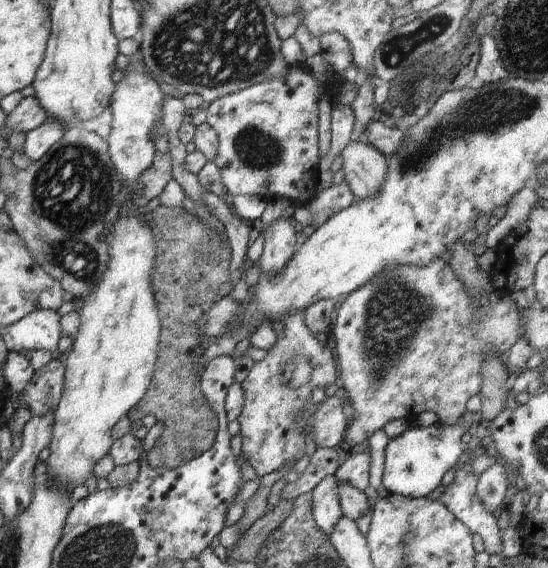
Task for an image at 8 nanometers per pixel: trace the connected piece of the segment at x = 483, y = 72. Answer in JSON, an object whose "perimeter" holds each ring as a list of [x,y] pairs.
{"perimeter":[[[485,34],[480,41],[482,41],[480,60],[475,75],[482,79],[484,84],[494,84],[510,77],[508,70],[504,69],[504,64],[500,59],[500,52],[492,35]]]}

